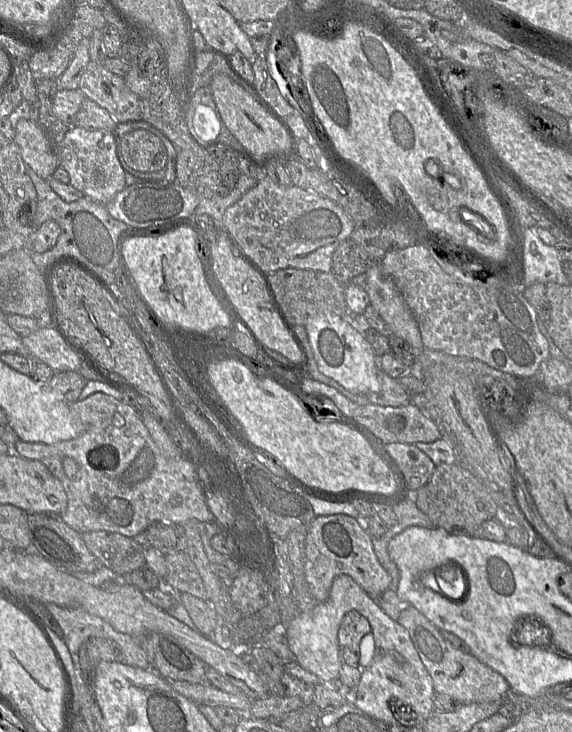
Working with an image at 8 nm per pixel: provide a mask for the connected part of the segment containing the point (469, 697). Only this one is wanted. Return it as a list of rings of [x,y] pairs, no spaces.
[[[413,605],[404,609],[397,622],[409,633],[425,668],[429,672],[437,694],[446,694],[462,704],[502,701],[511,689],[503,676],[481,663],[471,653],[464,653],[448,642],[439,628],[432,624]]]

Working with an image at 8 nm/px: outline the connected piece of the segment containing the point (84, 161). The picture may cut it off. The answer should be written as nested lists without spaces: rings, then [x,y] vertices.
[[[71,126],[61,143],[56,147],[56,156],[59,166],[69,174],[69,183],[81,191],[84,197],[106,204],[126,187],[126,172],[116,152],[113,131],[89,130]]]

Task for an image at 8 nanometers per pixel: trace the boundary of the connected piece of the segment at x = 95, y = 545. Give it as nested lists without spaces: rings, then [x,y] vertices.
[[[104,530],[81,534],[89,551],[103,566],[125,575],[145,566],[145,549],[132,538]]]

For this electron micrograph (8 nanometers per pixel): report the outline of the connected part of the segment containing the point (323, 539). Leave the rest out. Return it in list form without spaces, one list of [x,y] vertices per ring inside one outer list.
[[[346,514],[315,516],[305,540],[305,578],[312,597],[318,602],[326,601],[334,578],[341,574],[352,577],[372,598],[378,598],[392,582],[374,552],[372,536],[362,519]]]

